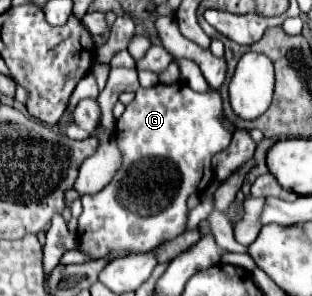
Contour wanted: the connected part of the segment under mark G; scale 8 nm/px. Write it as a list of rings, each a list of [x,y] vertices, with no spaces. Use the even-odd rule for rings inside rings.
[[[185,82],[139,88],[133,102],[125,106],[123,116],[117,120],[115,134],[125,158],[123,170],[119,170],[113,182],[101,192],[81,196],[81,202],[85,204],[83,214],[79,216],[81,252],[91,258],[105,258],[105,250],[139,254],[183,234],[187,230],[187,198],[203,192],[213,182],[211,158],[219,150],[225,150],[233,138],[227,124],[231,124],[231,120],[223,110],[221,94],[213,88],[203,94],[193,92]]]

